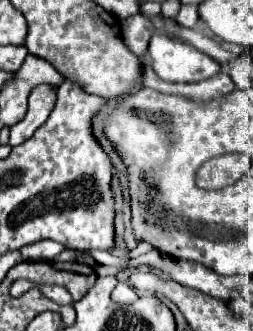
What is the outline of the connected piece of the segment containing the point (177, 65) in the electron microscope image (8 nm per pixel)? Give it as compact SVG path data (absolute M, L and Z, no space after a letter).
M154 33L148 45L152 69L168 83L196 83L216 75L222 67L190 43L176 41L164 33Z

